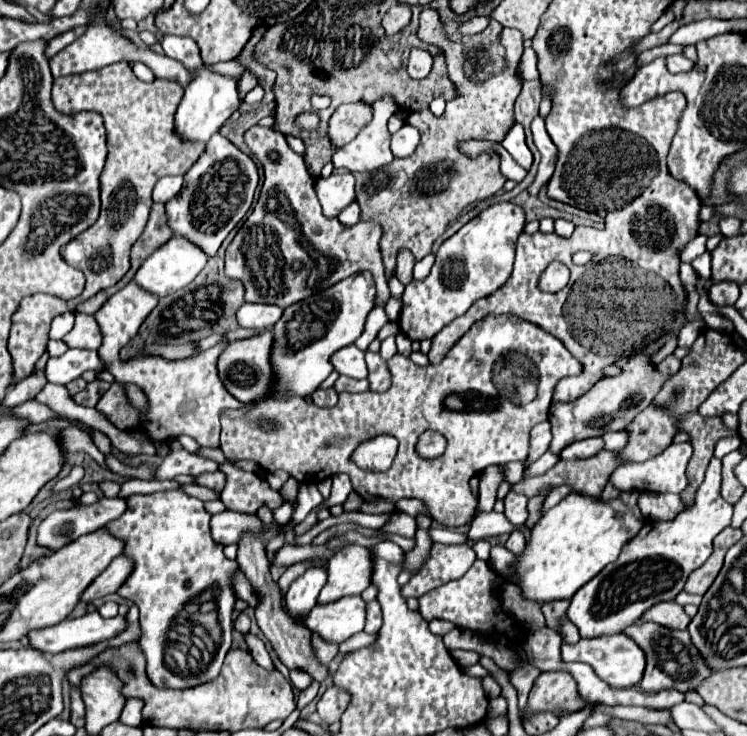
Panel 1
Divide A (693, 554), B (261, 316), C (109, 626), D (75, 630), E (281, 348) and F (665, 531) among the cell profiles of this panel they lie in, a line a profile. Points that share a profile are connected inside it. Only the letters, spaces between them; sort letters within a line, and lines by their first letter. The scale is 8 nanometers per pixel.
A F
B
C D
E

